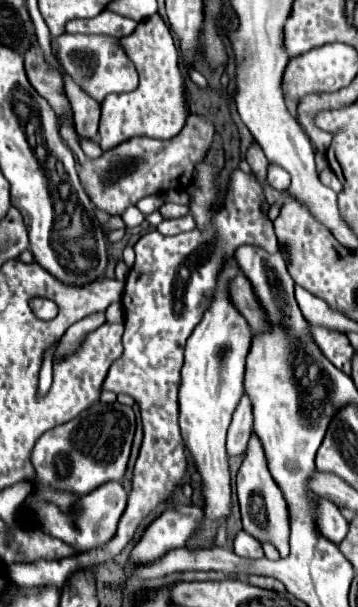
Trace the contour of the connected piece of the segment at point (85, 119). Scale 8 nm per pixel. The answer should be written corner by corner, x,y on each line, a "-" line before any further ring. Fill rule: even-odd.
61,67
65,74
65,94
71,102
73,116
75,116
75,130
81,138
95,140
97,138
97,126
99,126
99,102
93,98
87,98
85,92
79,90
79,86
73,84
73,80
67,76
65,69

